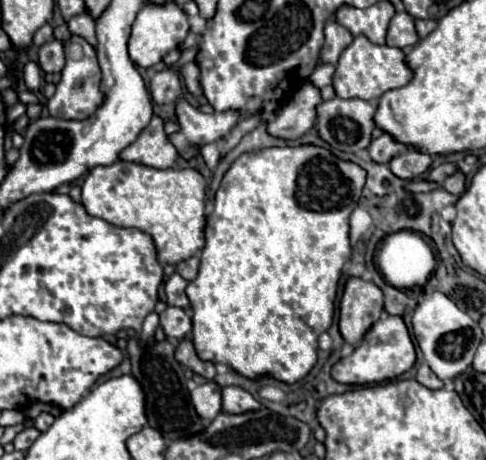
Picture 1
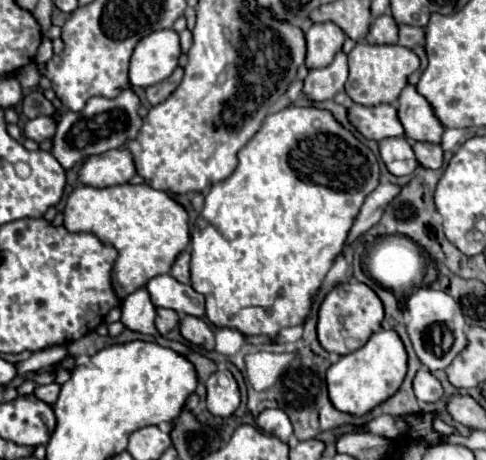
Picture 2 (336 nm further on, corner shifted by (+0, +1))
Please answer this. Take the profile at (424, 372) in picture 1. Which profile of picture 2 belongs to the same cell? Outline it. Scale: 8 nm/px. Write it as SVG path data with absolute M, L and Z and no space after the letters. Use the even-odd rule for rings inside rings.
M422 367L414 377L414 393L418 401L434 403L444 395L444 389L442 389L442 383L426 367Z

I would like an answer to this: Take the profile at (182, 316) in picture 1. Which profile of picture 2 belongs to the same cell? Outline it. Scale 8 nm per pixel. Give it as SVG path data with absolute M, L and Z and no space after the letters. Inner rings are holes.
M158 309L158 315L156 315L156 329L160 335L166 335L168 331L176 329L180 323L180 315L172 309Z

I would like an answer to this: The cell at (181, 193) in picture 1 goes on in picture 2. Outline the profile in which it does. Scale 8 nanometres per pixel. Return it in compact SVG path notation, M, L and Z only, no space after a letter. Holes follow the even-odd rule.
M124 183L114 187L78 185L66 201L64 227L68 231L94 233L102 243L118 249L120 257L112 271L112 283L122 299L138 287L144 287L152 277L168 273L178 253L190 243L186 209L166 191L158 191L148 183Z

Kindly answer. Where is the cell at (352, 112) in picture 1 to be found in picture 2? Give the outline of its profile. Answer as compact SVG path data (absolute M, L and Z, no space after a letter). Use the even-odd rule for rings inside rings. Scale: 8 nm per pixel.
M352 103L348 107L348 121L364 139L382 141L386 137L404 135L404 129L396 119L396 109L388 103L376 107L364 107Z

